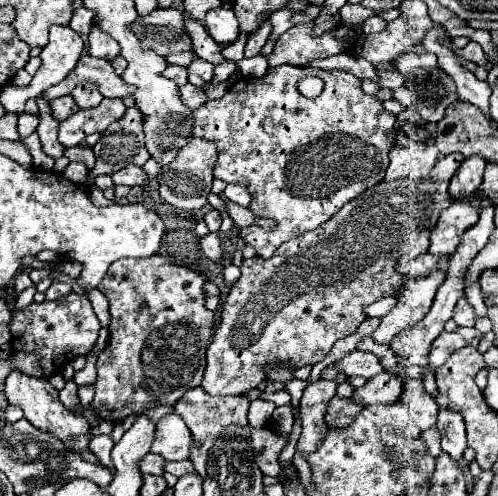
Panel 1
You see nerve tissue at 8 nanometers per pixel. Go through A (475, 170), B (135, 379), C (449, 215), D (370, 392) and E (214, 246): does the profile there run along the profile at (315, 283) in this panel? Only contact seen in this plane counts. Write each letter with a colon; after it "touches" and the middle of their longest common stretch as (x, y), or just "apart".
A: touches (451, 179)
B: touches (205, 353)
C: touches (435, 224)
D: apart
E: apart

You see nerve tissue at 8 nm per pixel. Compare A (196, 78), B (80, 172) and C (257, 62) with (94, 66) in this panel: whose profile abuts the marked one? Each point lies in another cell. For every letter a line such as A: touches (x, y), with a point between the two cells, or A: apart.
A: apart
B: apart
C: apart

